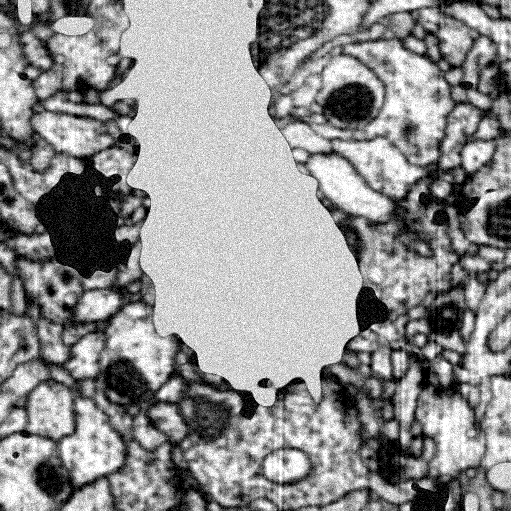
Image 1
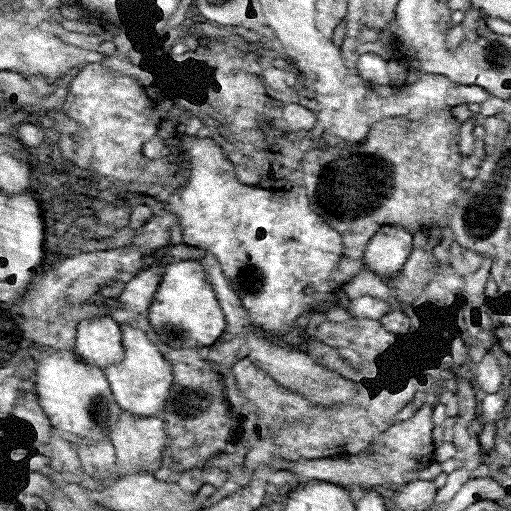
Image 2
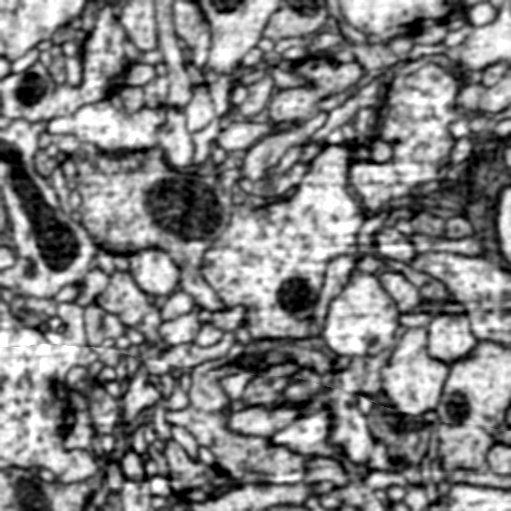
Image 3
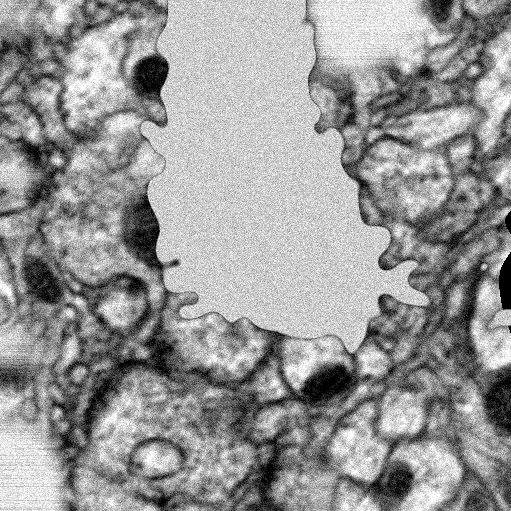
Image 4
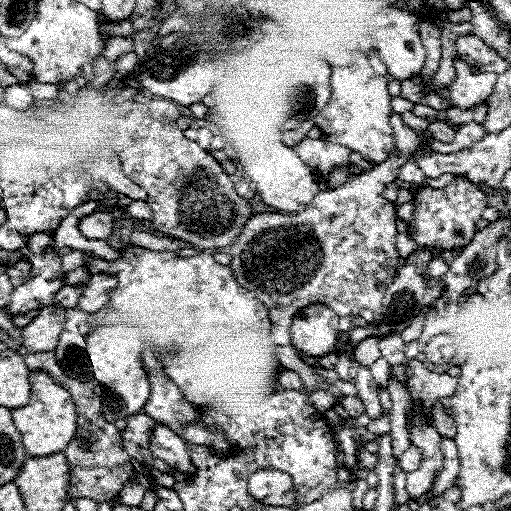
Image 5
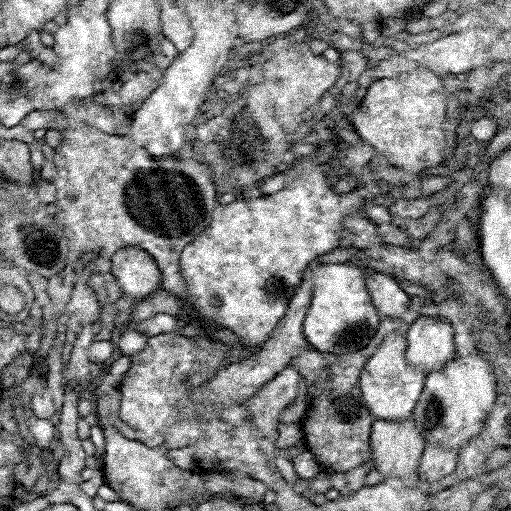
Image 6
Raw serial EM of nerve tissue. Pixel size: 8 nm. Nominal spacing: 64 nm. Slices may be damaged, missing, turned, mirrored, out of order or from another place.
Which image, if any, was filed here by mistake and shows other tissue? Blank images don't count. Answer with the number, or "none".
none

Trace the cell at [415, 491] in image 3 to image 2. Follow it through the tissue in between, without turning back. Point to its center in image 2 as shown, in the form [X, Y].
[192, 481]

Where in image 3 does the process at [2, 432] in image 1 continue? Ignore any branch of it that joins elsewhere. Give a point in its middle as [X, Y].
[499, 310]

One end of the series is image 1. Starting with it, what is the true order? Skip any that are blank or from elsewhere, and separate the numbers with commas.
1, 4, 5, 6, 2, 3

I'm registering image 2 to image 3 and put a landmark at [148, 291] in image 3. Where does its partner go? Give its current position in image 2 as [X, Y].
[396, 265]

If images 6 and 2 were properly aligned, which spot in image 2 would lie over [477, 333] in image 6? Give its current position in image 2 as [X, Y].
[52, 339]

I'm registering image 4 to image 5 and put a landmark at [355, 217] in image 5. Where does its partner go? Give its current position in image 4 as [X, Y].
[90, 185]

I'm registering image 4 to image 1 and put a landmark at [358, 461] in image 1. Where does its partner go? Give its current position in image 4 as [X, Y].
[89, 448]

